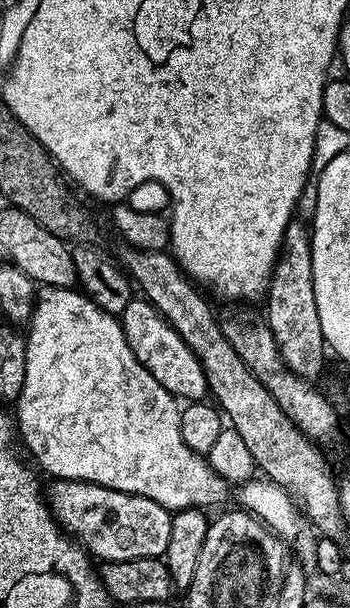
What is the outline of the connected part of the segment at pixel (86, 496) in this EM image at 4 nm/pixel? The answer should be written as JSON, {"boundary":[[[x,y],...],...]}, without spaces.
{"boundary":[[[54,479],[50,484],[53,485],[47,488],[49,511],[89,556],[101,562],[164,557],[171,539],[171,513],[159,502],[82,480]]]}

